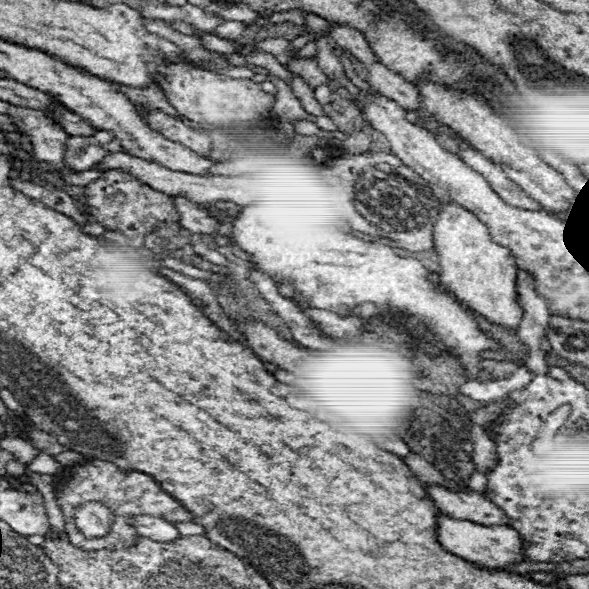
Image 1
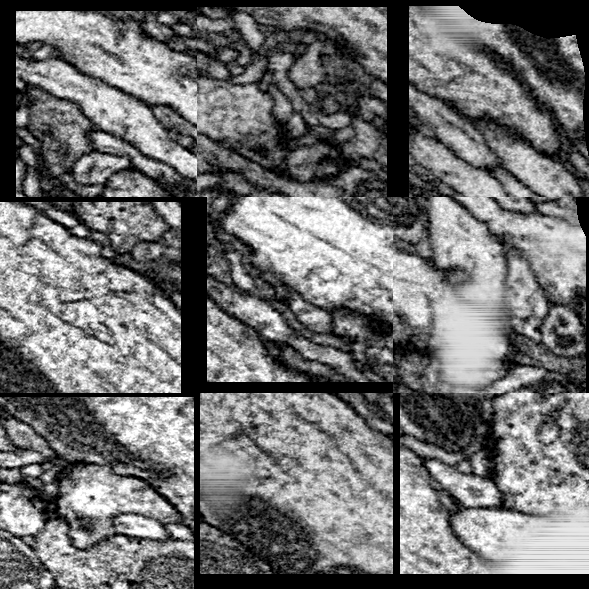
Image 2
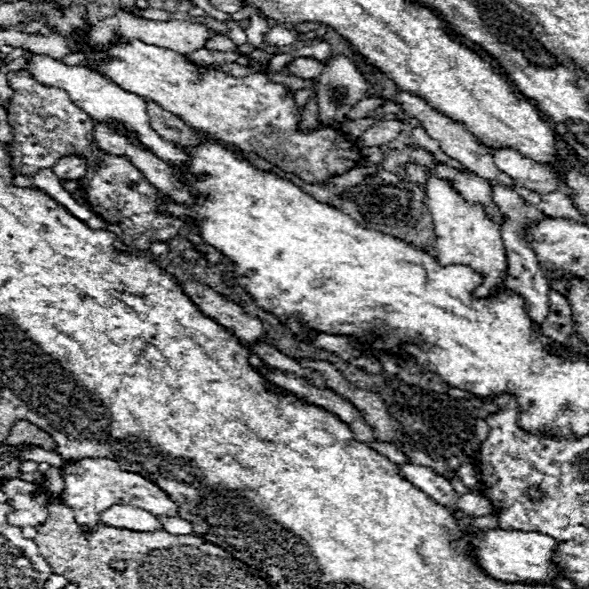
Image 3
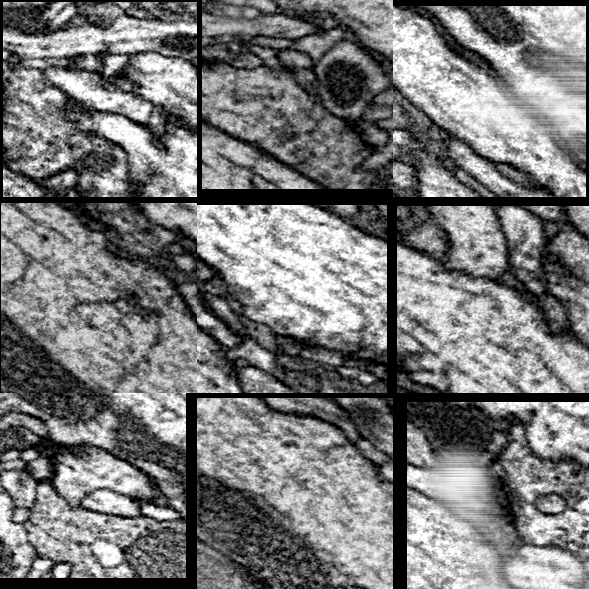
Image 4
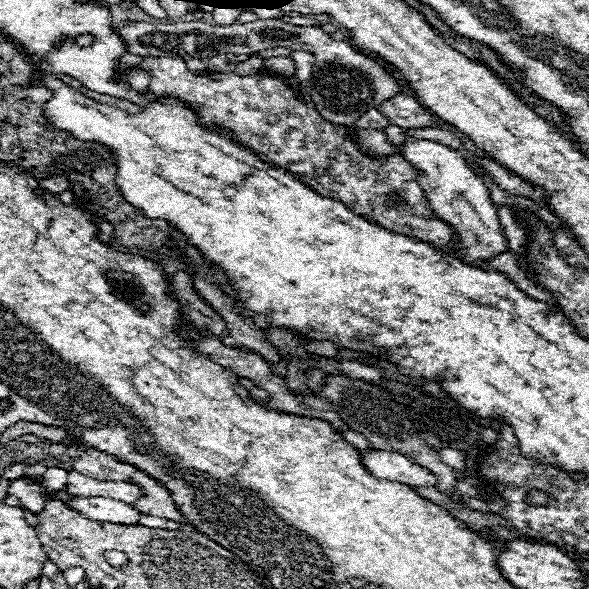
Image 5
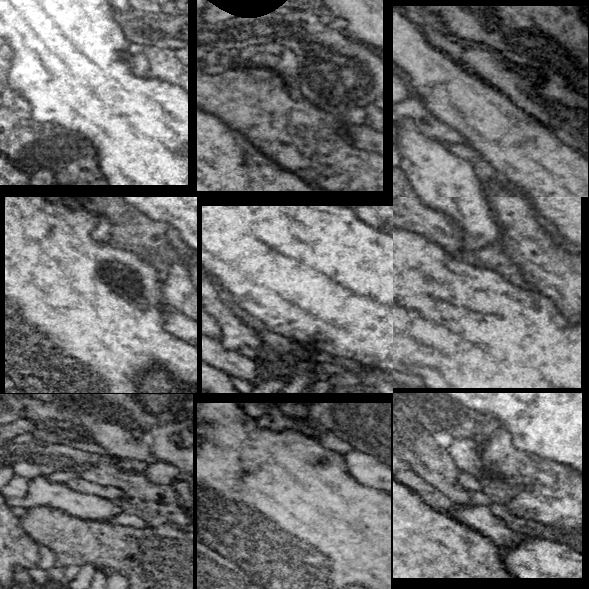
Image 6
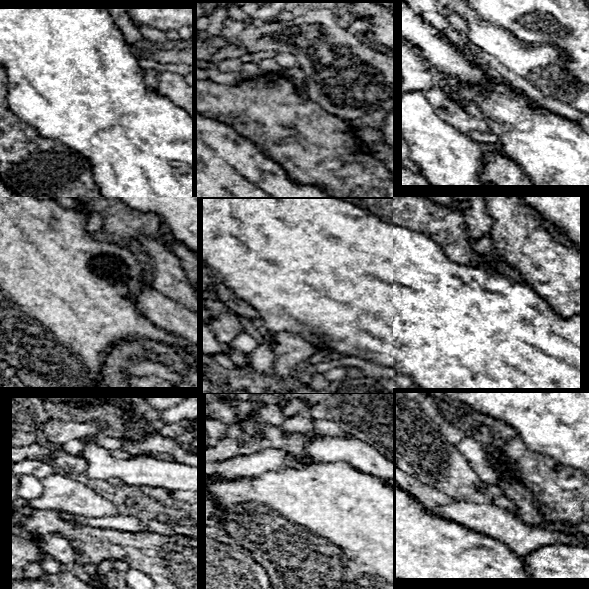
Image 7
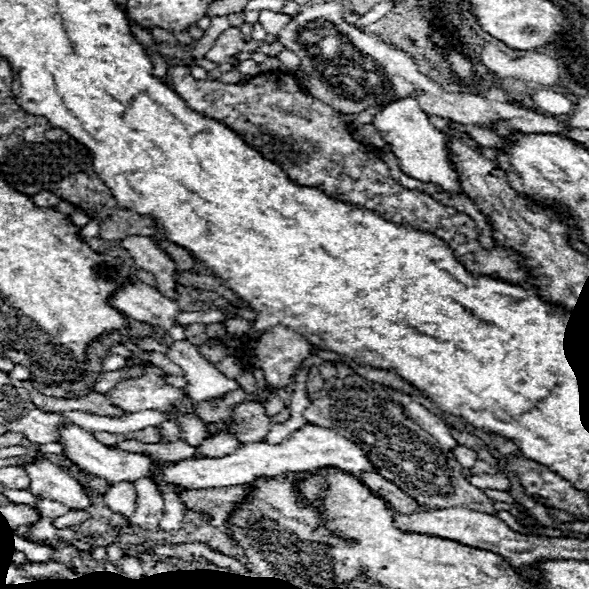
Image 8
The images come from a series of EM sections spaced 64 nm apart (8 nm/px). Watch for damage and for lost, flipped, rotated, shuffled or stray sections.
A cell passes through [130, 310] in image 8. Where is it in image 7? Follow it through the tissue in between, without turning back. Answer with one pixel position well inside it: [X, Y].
[162, 310]

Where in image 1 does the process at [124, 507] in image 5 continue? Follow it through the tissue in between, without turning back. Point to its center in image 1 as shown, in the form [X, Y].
[156, 529]

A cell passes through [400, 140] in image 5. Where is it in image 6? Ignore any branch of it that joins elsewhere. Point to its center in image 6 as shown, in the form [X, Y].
[378, 122]

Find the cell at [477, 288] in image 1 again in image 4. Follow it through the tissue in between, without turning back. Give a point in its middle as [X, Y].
[477, 246]

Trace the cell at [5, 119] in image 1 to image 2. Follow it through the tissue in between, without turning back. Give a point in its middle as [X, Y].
[21, 115]

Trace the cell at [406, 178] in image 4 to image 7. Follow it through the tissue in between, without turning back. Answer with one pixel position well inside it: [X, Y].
[317, 149]

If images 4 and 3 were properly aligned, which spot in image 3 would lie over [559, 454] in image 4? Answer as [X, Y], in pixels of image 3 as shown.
[545, 445]

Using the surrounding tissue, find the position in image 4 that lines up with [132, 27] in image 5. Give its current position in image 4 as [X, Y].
[134, 29]

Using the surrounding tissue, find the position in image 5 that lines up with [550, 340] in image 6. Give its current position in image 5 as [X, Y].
[558, 345]

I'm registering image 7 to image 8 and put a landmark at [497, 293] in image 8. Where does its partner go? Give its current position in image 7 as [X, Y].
[488, 288]

